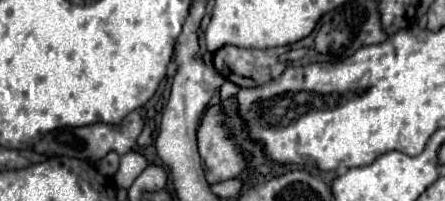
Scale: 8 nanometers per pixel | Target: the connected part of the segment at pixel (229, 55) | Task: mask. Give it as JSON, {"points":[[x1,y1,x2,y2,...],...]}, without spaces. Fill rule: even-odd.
{"points":[[226,45,214,53,216,71,244,87,244,79,250,79,252,85,262,85,270,79,276,79,284,71,284,63,278,61,280,49,240,49,234,45]]}

